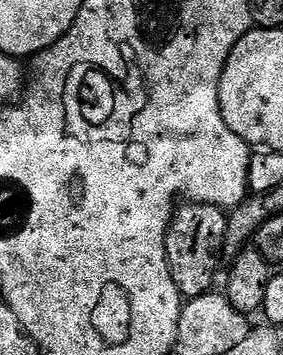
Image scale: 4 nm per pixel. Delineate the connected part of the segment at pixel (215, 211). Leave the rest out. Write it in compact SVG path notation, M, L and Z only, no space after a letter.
M183 202L176 207L175 215L167 228L167 261L180 297L192 300L206 296L216 287L215 275L219 260L224 259L223 243L228 213L212 204Z

